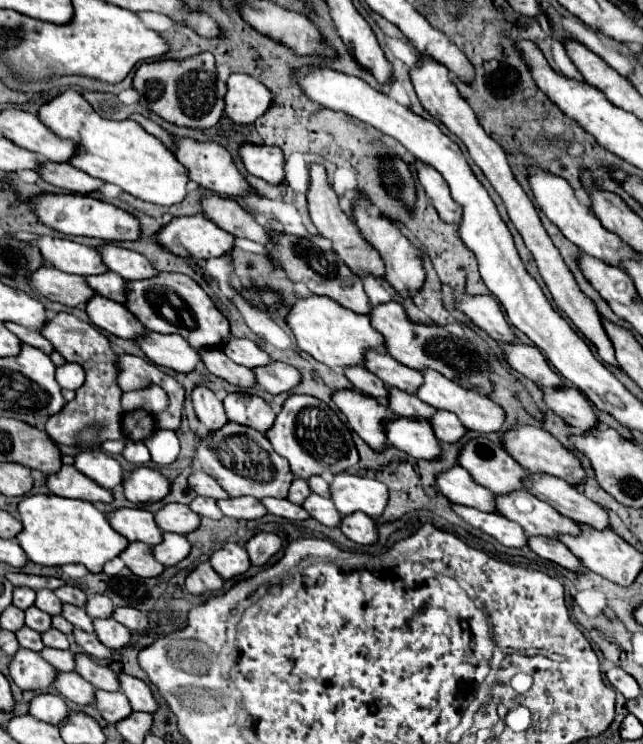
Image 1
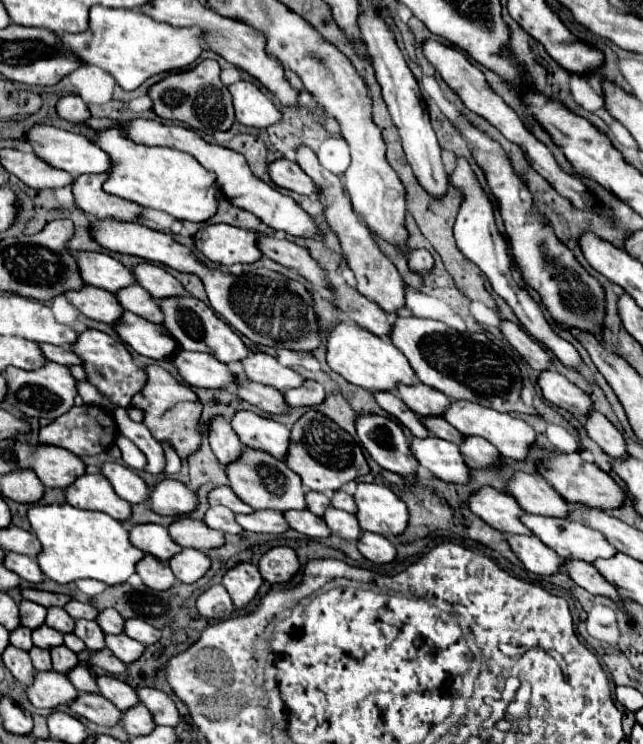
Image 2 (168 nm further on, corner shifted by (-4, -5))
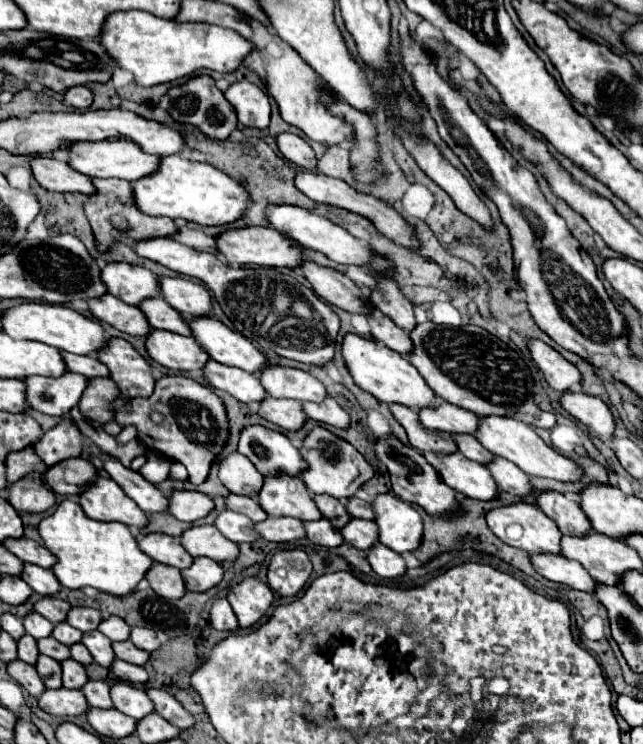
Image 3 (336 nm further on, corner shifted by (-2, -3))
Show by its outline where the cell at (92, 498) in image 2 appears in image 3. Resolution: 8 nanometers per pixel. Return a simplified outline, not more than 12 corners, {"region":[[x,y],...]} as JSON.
{"region":[[103,472],[79,494],[101,522],[143,528],[147,514]]}

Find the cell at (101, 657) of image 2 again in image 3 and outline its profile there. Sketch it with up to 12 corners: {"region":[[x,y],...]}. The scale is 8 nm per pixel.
{"region":[[113,660],[111,672],[135,684],[147,682],[143,666]]}

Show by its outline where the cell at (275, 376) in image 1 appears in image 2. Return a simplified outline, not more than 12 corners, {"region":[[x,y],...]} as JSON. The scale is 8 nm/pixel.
{"region":[[313,380],[287,390],[289,406],[313,408],[327,398],[325,388]]}

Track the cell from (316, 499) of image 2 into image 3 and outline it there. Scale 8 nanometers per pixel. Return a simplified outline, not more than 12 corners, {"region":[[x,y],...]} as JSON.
{"region":[[319,494],[315,500],[321,516],[333,528],[345,526],[351,516],[341,500]]}

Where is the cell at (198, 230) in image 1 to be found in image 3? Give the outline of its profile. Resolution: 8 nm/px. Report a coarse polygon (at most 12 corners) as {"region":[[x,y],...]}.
{"region":[[269,226],[217,238],[229,264],[299,266],[297,242]]}

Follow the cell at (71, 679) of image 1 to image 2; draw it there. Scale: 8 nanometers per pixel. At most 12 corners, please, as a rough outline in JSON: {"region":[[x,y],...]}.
{"region":[[81,692],[69,706],[75,714],[115,726],[123,712],[101,694]]}

